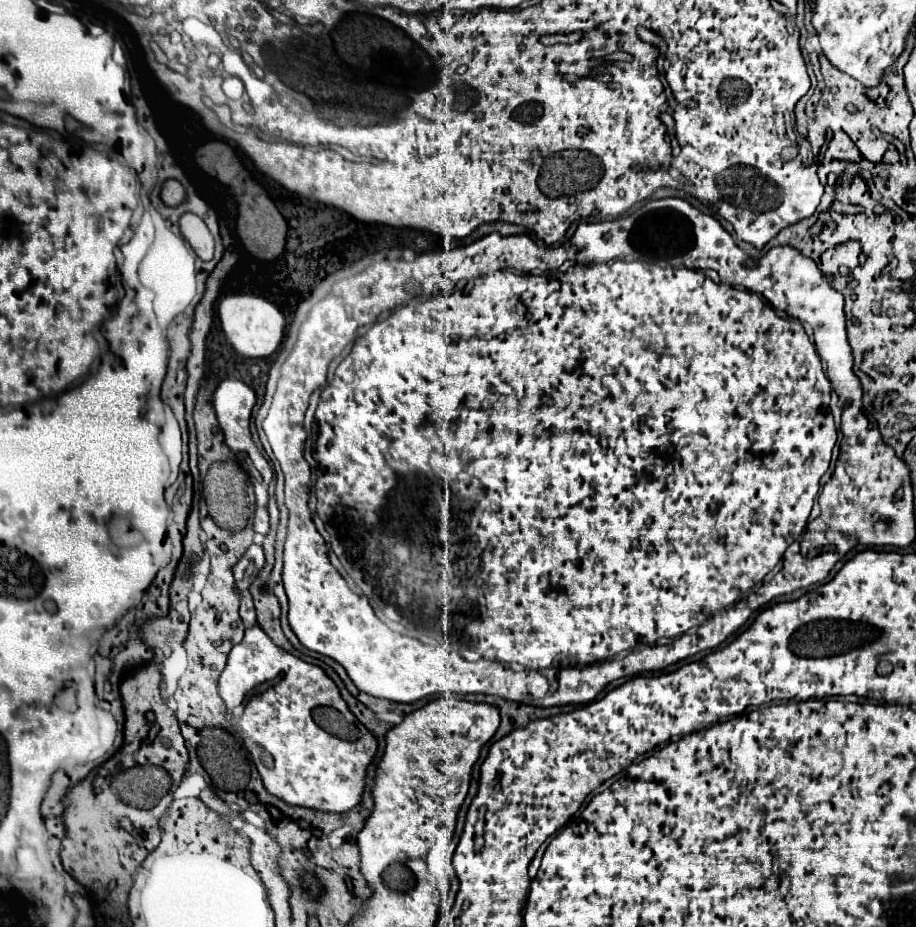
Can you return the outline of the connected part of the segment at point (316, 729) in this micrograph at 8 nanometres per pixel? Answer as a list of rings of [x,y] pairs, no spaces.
[[[253,543],[233,567],[237,587],[243,595],[239,615],[247,627],[243,641],[231,649],[227,667],[219,679],[227,717],[235,731],[241,733],[243,745],[251,753],[271,795],[289,805],[325,813],[351,811],[361,801],[367,767],[377,753],[377,739],[349,711],[337,685],[321,667],[279,649],[257,627],[253,599],[247,589],[263,565],[263,547]]]

